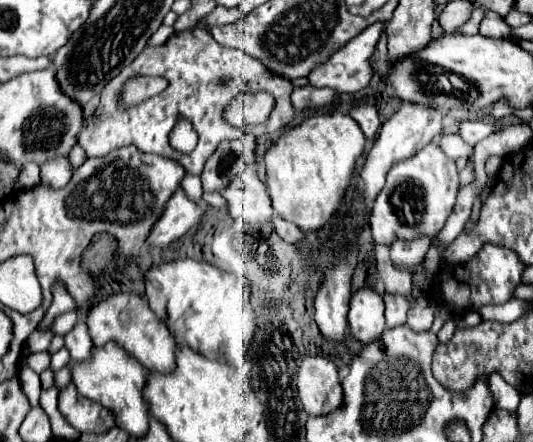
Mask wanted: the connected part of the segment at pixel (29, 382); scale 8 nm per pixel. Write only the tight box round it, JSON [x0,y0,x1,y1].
[19,368,41,407]

